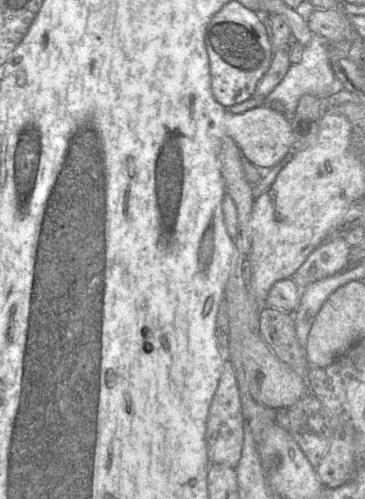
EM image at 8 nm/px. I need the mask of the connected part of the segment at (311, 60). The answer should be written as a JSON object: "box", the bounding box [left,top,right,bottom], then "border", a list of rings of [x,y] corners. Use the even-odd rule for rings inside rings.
{"box":[228,34,338,121],"border":[[[313,34],[311,41],[304,47],[302,59],[298,64],[292,64],[275,89],[266,97],[251,97],[250,99],[231,106],[228,110],[232,113],[243,113],[245,111],[257,108],[262,105],[268,105],[273,101],[280,101],[286,108],[286,117],[291,121],[293,118],[300,98],[305,95],[314,95],[325,99],[338,86],[338,81],[331,66],[329,57],[330,41],[325,37]]]}

